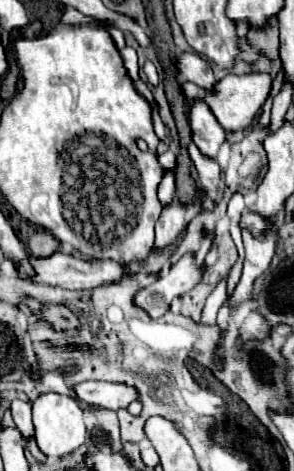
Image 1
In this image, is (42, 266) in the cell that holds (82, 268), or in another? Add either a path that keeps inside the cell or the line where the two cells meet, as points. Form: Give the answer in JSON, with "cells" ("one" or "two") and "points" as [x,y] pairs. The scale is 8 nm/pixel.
{"cells":"one","points":[[75,264]]}

